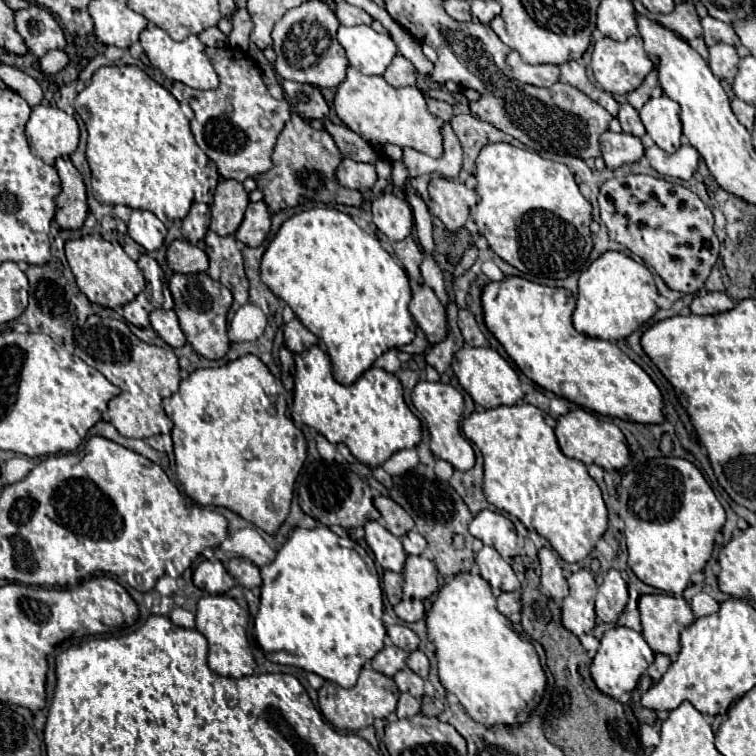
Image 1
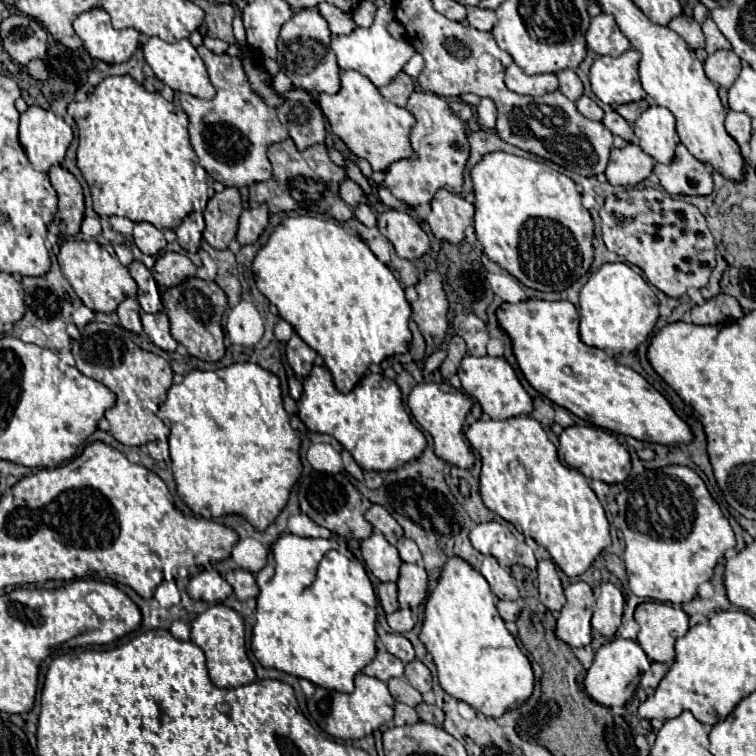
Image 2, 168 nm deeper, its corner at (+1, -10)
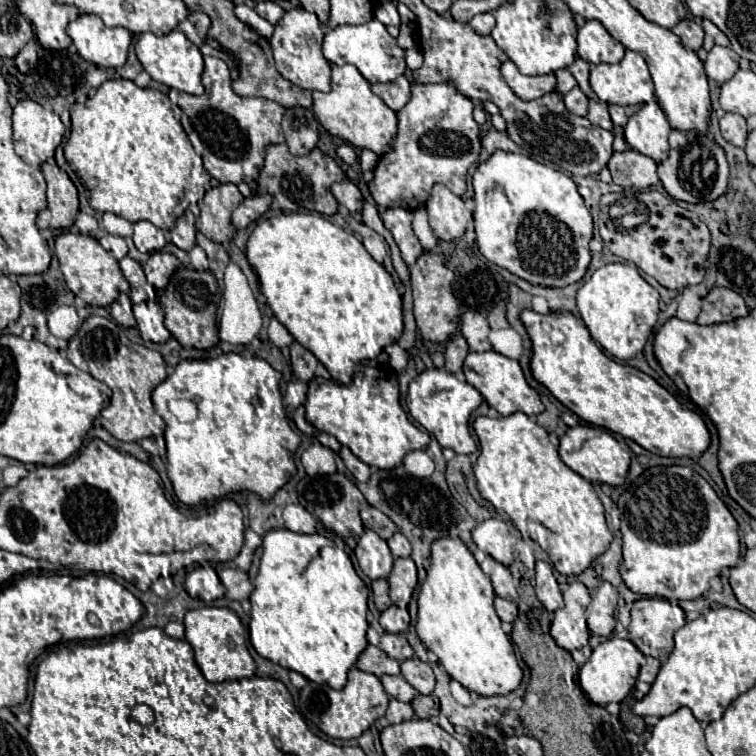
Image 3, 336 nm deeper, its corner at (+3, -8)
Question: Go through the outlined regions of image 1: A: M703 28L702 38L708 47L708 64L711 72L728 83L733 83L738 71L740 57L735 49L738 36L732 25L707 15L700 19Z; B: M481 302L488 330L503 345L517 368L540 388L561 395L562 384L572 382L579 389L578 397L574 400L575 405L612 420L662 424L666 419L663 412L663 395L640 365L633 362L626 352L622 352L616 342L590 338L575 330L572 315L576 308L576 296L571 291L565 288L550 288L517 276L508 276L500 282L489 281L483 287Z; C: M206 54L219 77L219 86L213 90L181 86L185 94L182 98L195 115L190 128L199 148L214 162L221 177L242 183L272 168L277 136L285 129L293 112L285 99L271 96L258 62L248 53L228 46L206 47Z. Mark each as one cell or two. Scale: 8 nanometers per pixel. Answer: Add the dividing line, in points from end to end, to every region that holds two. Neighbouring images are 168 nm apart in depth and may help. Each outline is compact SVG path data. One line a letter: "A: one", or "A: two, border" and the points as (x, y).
A: two, border (735, 46), (719, 41), (708, 47)
B: one
C: one

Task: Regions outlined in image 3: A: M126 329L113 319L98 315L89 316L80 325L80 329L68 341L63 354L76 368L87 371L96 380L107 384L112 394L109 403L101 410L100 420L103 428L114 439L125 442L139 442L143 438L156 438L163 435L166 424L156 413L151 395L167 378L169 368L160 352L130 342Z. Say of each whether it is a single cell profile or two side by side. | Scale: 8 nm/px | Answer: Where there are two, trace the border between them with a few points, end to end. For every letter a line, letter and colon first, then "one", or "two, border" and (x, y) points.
A: one

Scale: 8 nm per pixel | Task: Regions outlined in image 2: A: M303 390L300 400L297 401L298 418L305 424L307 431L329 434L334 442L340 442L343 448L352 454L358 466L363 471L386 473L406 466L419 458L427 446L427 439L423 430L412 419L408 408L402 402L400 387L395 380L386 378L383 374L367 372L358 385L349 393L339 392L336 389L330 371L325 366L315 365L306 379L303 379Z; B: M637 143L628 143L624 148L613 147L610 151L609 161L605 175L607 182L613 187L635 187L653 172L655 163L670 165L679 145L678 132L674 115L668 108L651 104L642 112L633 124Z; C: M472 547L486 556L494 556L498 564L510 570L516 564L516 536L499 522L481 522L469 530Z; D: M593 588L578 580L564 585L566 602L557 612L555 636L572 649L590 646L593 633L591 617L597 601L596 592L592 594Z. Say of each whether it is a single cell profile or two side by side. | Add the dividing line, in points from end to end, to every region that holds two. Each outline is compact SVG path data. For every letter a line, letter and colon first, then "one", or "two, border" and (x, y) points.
A: one
B: two, border (637, 142), (646, 152), (655, 162)
C: one
D: one

